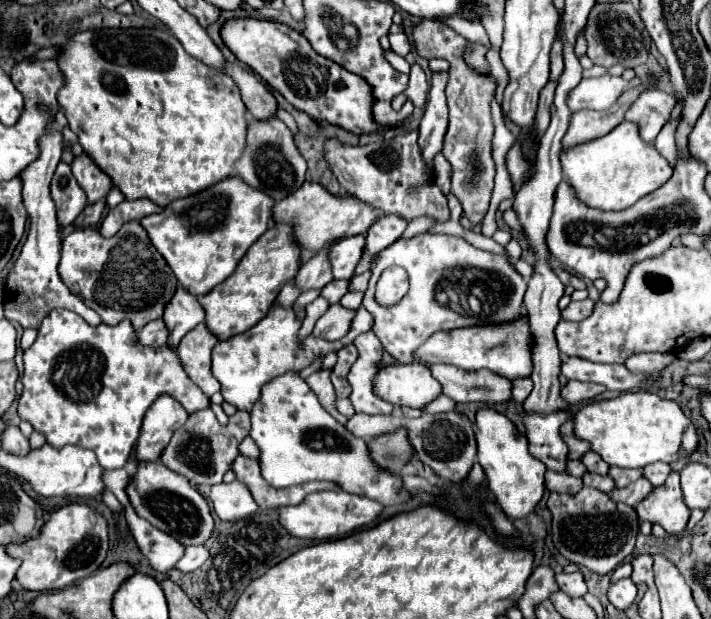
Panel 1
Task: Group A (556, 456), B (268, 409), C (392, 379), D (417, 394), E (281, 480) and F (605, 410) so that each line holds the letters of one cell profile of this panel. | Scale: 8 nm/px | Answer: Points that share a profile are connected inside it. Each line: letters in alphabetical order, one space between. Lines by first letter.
A
B E
C D
F

